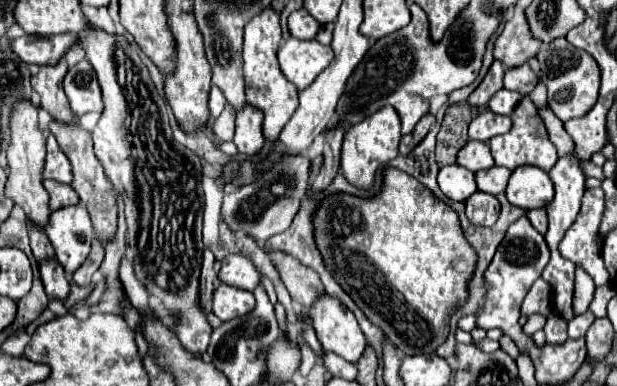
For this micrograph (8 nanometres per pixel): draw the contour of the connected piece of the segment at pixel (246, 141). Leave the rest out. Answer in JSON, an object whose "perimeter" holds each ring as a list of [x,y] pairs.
{"perimeter":[[[246,104],[236,114],[236,134],[234,142],[242,154],[254,156],[264,146],[264,136],[260,136],[260,112]]]}

